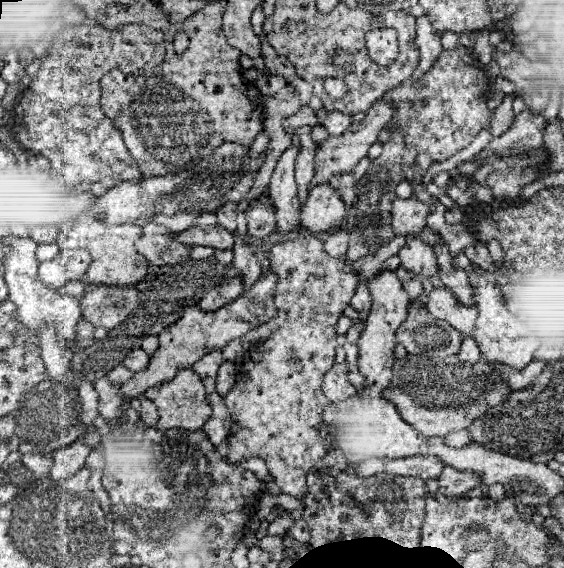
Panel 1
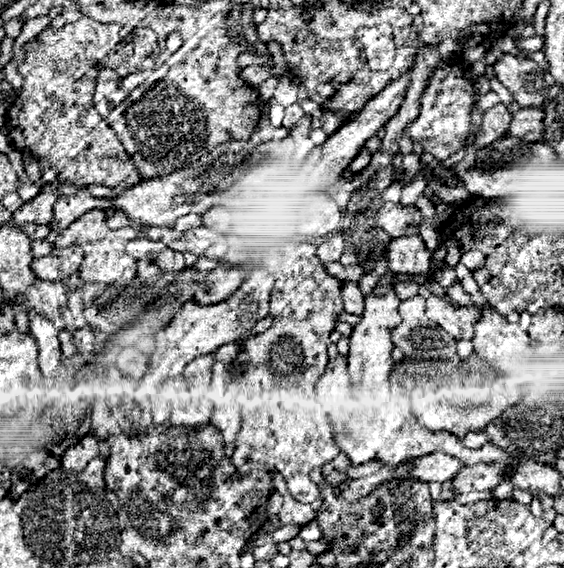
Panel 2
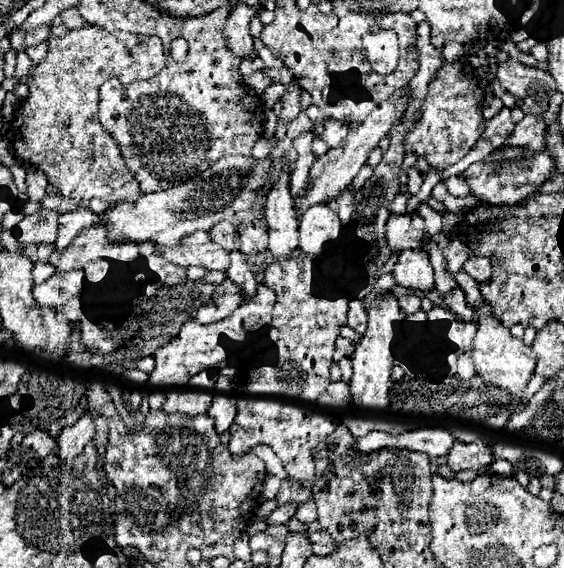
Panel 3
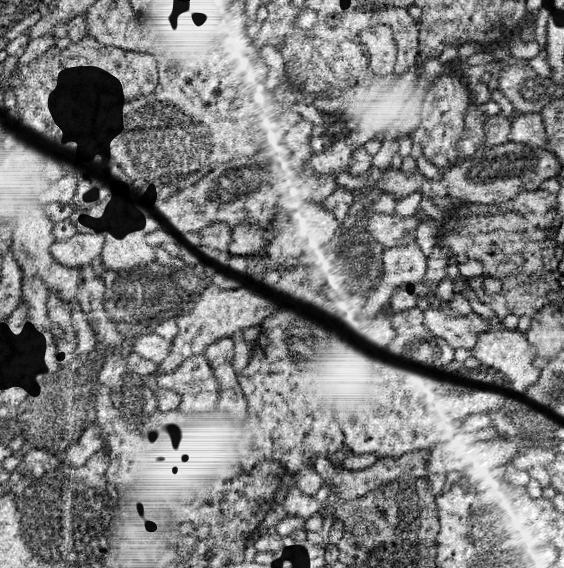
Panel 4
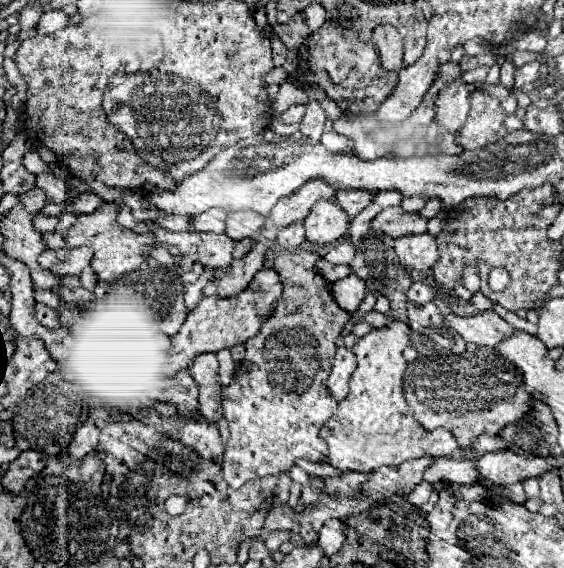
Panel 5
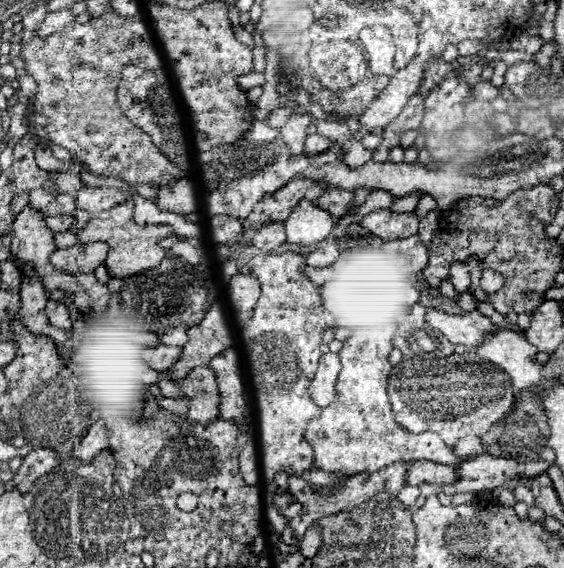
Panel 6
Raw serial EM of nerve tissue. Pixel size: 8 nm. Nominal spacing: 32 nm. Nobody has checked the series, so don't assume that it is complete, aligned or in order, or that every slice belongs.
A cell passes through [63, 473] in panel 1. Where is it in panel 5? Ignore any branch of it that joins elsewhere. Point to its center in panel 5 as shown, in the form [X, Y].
[85, 440]

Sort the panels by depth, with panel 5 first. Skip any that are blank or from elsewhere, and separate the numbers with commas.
5, 6, 4, 2, 3, 1

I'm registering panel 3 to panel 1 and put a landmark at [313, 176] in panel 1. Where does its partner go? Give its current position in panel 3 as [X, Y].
[309, 192]

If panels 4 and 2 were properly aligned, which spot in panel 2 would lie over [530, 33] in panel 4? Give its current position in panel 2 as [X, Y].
[532, 28]

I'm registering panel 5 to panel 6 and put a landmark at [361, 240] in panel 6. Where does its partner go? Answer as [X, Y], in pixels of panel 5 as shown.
[374, 237]

